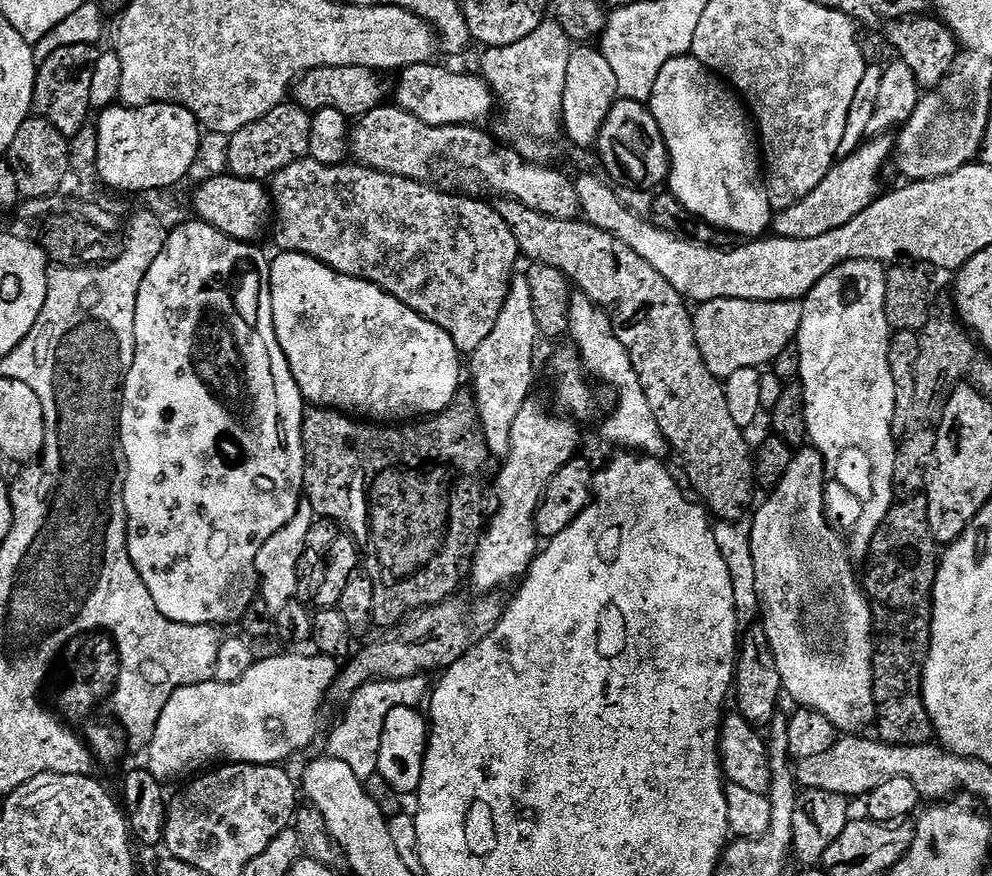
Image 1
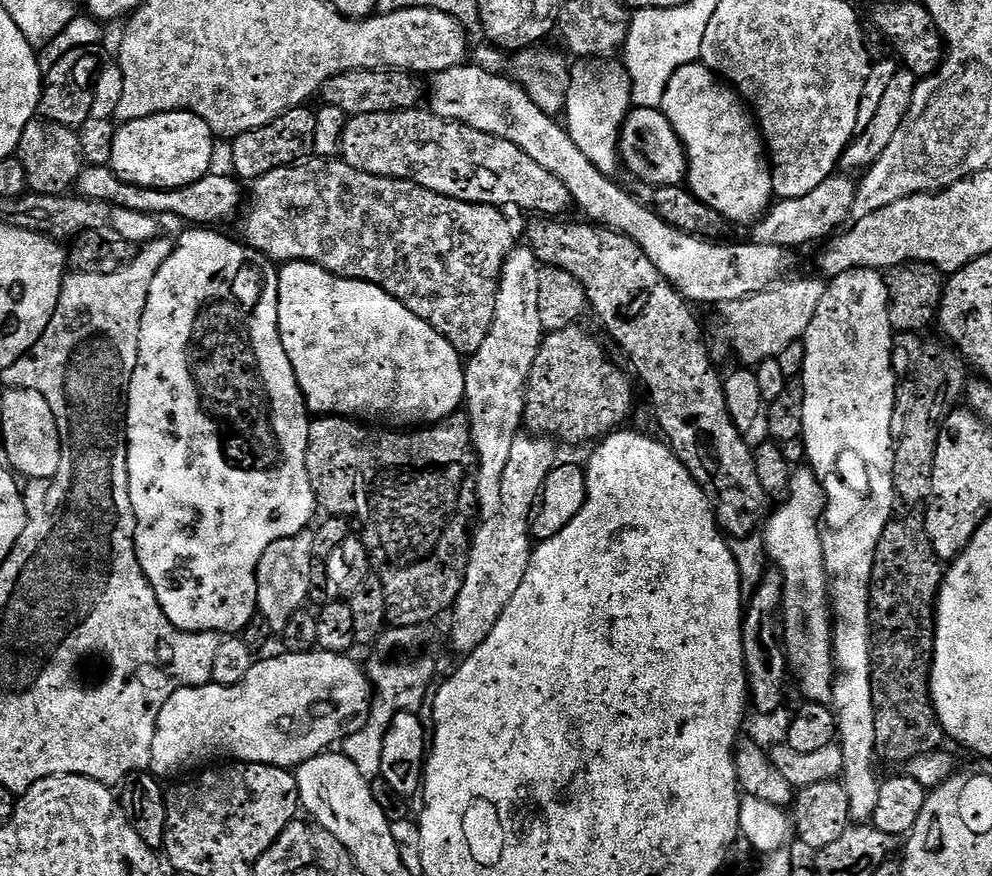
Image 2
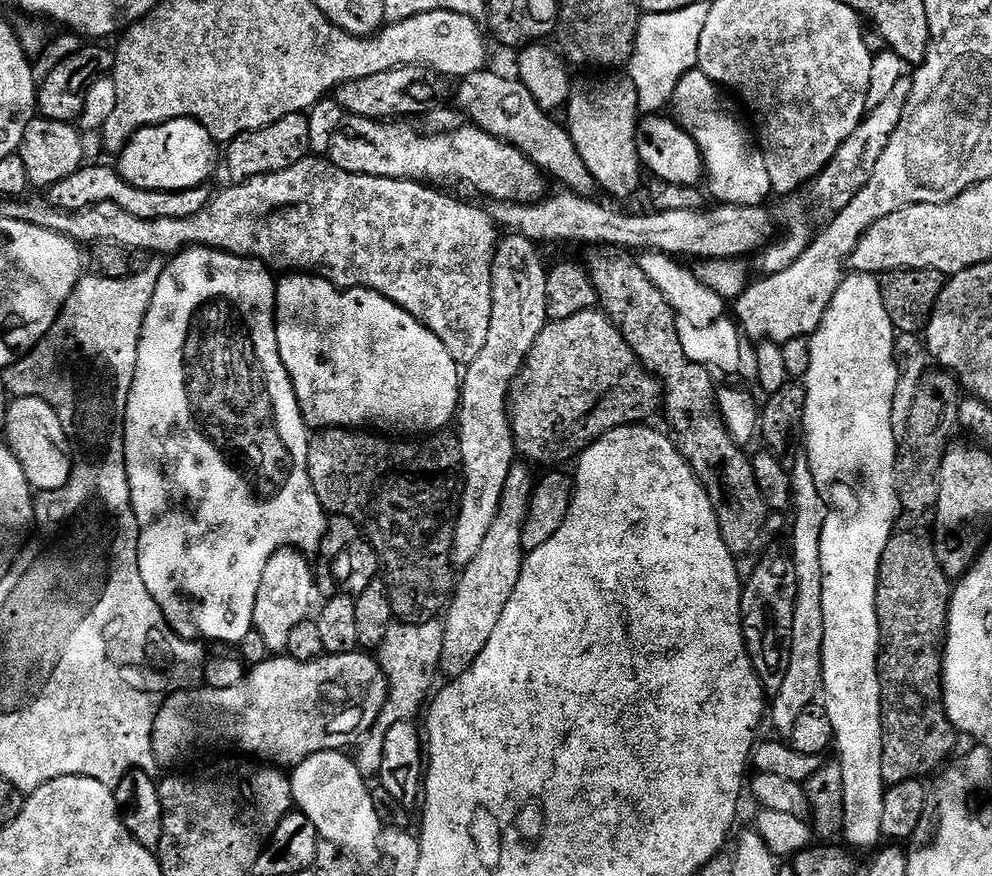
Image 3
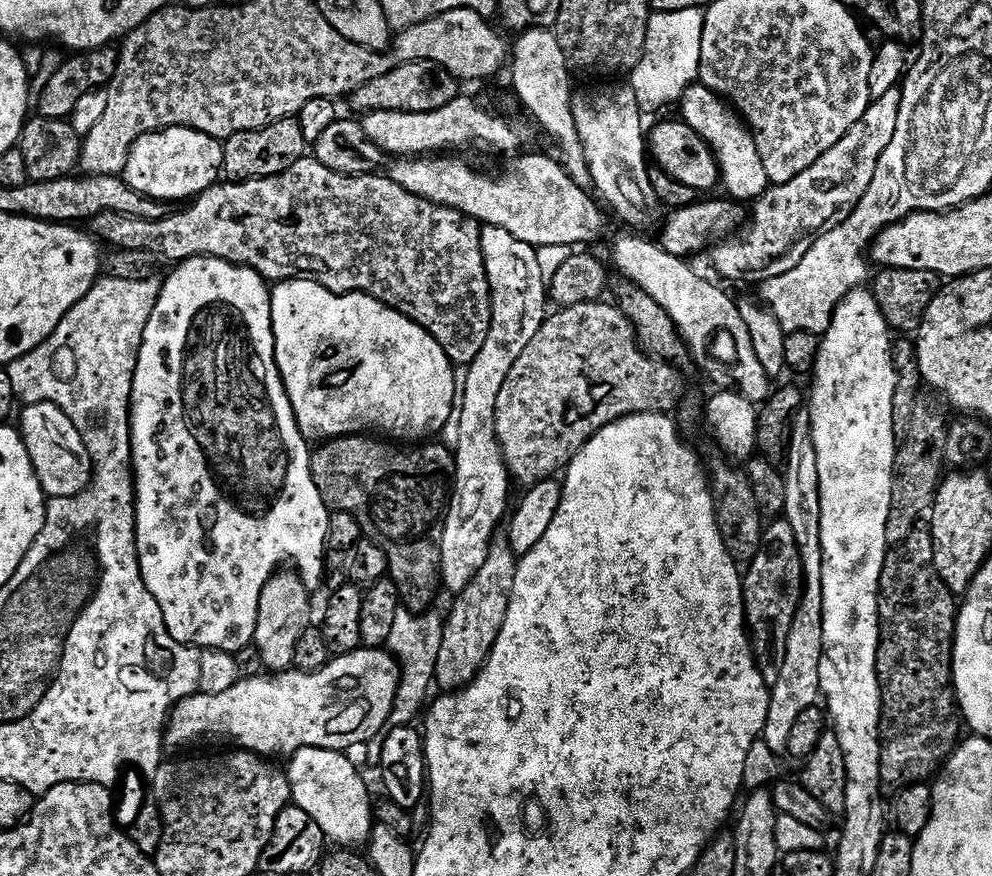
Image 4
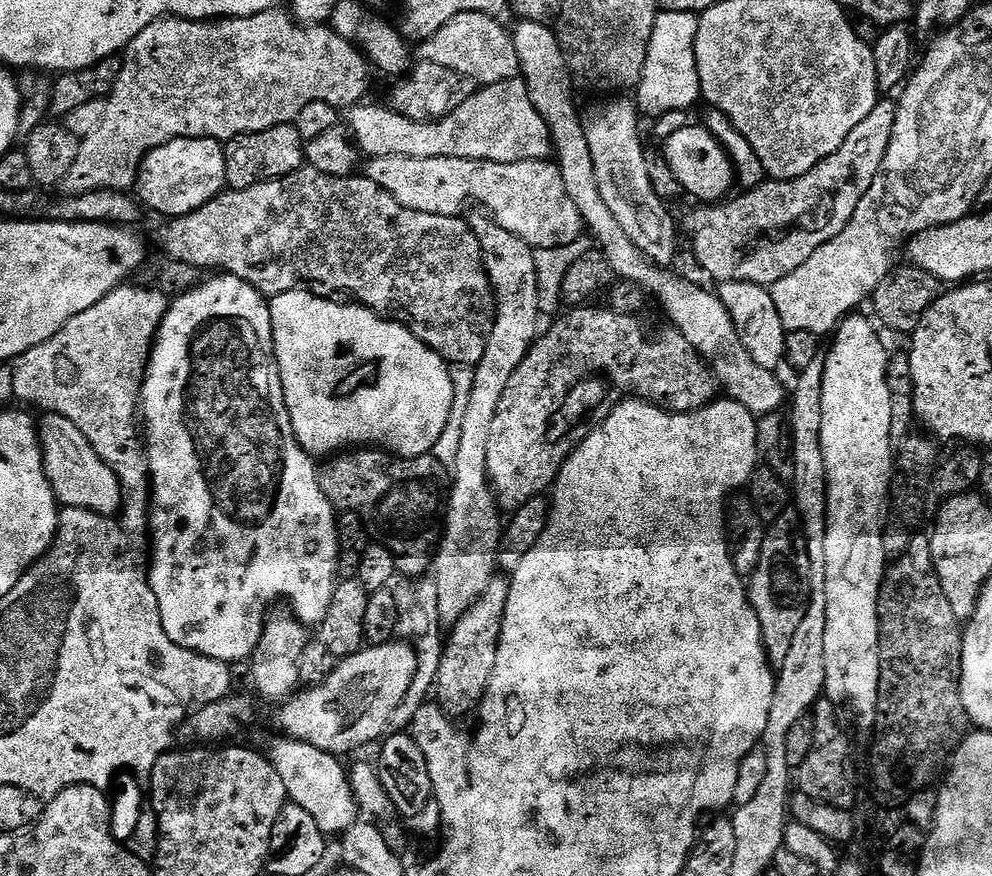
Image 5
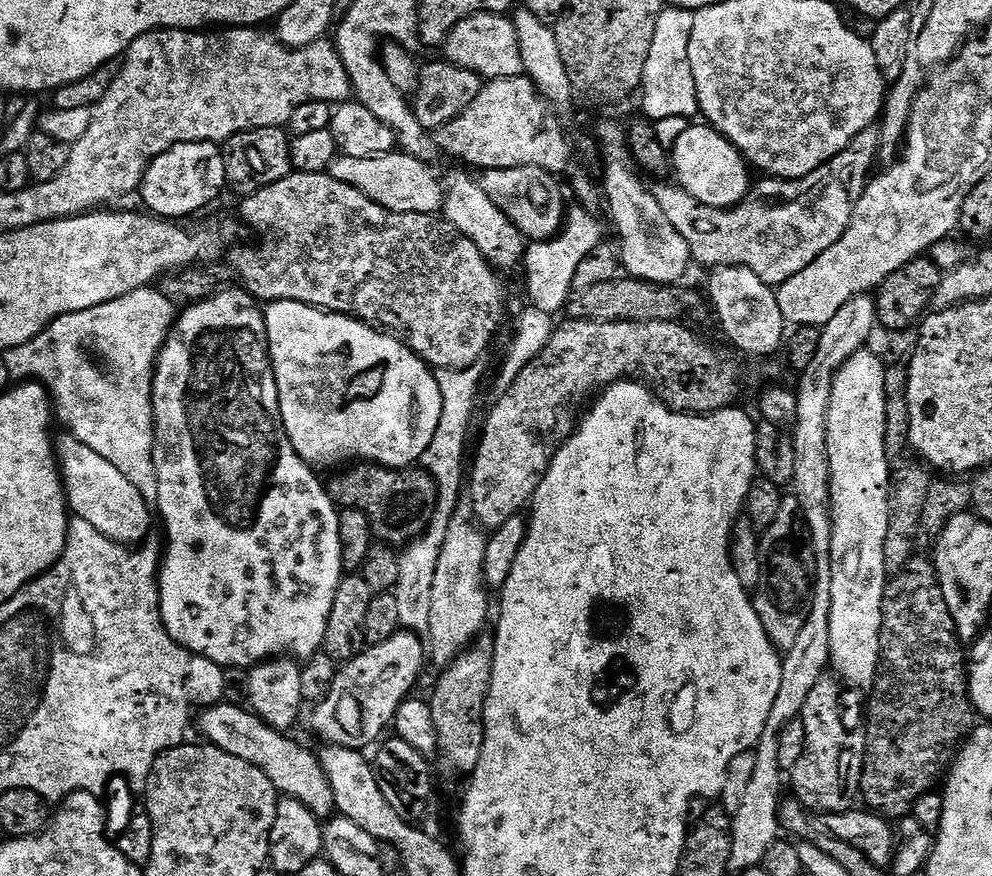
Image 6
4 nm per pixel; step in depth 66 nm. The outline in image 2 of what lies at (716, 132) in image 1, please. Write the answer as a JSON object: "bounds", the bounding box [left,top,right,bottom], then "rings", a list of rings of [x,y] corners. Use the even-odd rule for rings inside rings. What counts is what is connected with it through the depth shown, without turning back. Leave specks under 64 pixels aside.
{"bounds":[659,62,774,226],"rings":[[[697,62],[682,66],[670,78],[659,109],[684,145],[687,191],[725,221],[748,226],[759,220],[774,200],[772,173],[760,129],[747,103],[727,83],[721,82],[715,72]]]}

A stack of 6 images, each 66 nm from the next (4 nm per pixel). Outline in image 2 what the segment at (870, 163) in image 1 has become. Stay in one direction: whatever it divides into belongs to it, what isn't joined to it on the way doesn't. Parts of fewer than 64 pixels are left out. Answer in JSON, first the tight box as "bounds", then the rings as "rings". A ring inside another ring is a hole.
{"bounds":[751,175,854,250],"rings":[[[840,175],[829,176],[826,182],[822,182],[822,186],[814,186],[814,190],[810,190],[810,194],[802,194],[802,198],[776,200],[768,211],[751,225],[751,239],[762,246],[778,246],[789,250],[797,250],[796,248],[802,247],[803,244],[812,244],[815,240],[827,241],[841,227],[839,224],[844,219],[849,219],[852,213],[854,180],[852,184],[850,177]]]}

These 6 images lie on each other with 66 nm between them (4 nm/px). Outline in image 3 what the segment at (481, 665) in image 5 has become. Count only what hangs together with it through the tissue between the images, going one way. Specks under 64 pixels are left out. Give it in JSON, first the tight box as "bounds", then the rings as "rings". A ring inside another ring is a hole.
{"bounds":[440,462,534,678],"rings":[[[524,462],[513,463],[494,523],[490,525],[478,554],[474,554],[474,562],[459,573],[452,599],[446,608],[448,617],[442,620],[444,637],[440,672],[446,674],[445,677],[455,678],[470,670],[478,654],[482,654],[486,642],[490,642],[490,634],[494,634],[494,626],[498,626],[502,610],[506,610],[506,602],[510,602],[510,594],[514,594],[514,586],[518,586],[526,559],[522,546],[522,526],[534,487],[534,476],[528,473],[527,467],[529,465]]]}

